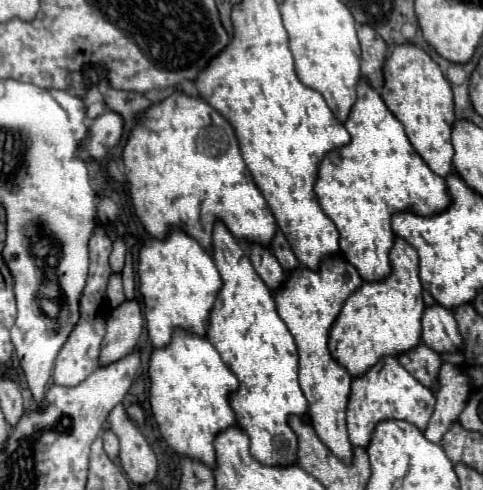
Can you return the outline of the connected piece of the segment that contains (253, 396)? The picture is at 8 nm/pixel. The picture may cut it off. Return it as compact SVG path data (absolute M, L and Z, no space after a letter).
M216 221L212 231L212 257L222 277L222 289L216 297L216 307L212 307L212 315L208 315L206 339L216 347L222 361L232 369L232 373L240 381L238 389L230 393L230 407L236 413L236 423L248 433L250 453L254 459L258 459L264 465L292 465L296 463L298 443L294 431L288 427L288 415L308 413L308 401L298 385L298 353L292 333L276 313L272 291L256 275L250 257L244 257L244 247L220 221Z

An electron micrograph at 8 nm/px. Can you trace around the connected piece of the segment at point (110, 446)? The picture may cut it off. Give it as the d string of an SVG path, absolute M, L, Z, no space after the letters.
M110 429L104 431L102 439L104 439L104 451L106 451L106 455L108 455L112 461L116 461L116 459L118 459L118 445L120 445L120 441L116 439L116 435L114 435Z

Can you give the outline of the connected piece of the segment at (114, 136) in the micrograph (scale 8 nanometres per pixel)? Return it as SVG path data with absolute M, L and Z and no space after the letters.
M106 111L90 123L88 137L80 145L92 159L104 159L108 151L118 145L122 135L122 117L114 111Z

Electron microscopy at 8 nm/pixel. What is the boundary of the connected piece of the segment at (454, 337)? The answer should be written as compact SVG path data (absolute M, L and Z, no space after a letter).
M438 303L424 309L422 341L436 353L454 353L462 347L462 337L458 333L458 325L450 309Z

